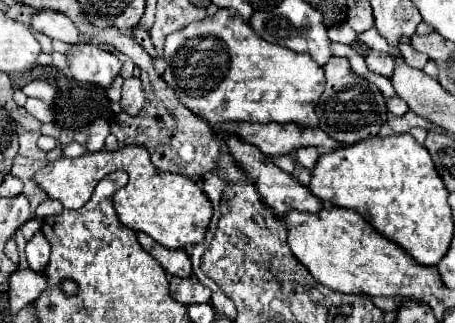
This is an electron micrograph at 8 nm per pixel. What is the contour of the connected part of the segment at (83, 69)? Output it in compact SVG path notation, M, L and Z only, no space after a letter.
M79 41L69 51L67 65L73 79L81 83L95 83L101 87L109 87L113 77L121 71L121 63L113 53L85 41Z

